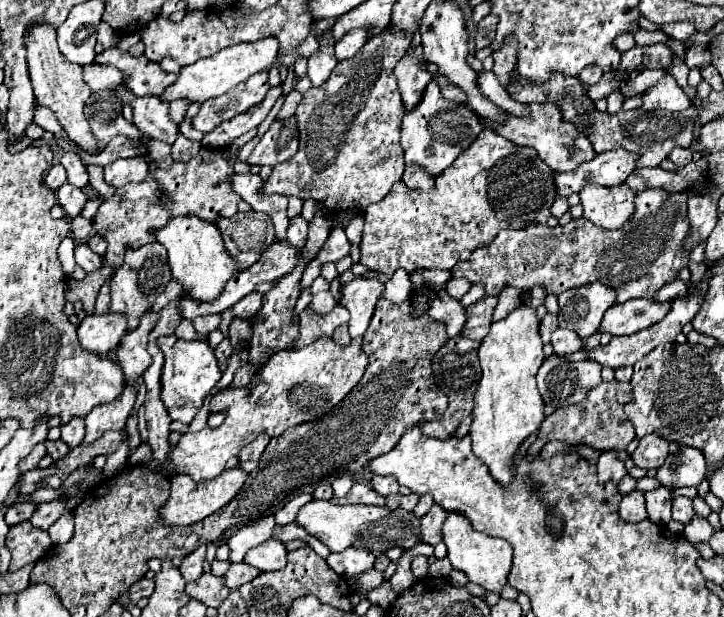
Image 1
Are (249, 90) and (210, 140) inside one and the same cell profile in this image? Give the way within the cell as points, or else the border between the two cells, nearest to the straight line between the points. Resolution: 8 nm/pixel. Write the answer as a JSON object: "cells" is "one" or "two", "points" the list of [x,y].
{"cells":"two","points":[[204,134],[211,133],[224,121],[229,121],[236,115],[247,113],[252,107],[260,105],[271,88]]}

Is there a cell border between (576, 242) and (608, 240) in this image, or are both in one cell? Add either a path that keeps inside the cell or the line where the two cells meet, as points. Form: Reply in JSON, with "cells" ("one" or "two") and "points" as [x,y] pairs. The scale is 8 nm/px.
{"cells":"one","points":[[592,236]]}

